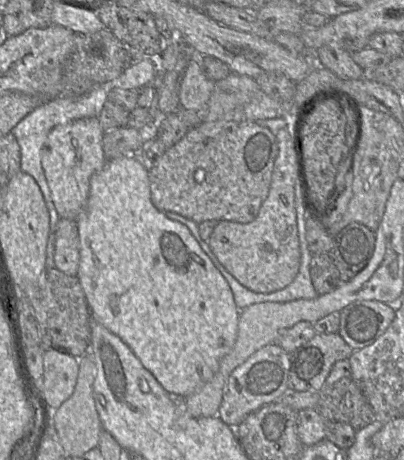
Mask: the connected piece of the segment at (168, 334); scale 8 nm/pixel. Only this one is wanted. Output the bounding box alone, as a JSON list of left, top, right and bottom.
[76,155,240,397]

